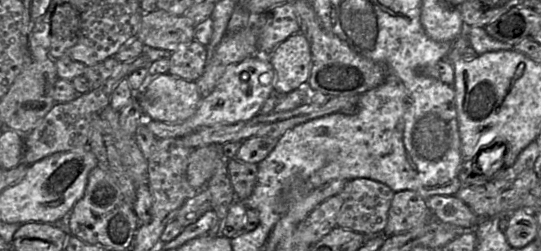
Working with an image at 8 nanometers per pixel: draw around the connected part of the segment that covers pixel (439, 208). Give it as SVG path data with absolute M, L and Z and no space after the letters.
M432 195L426 203L433 215L442 222L474 230L479 217L455 195Z

